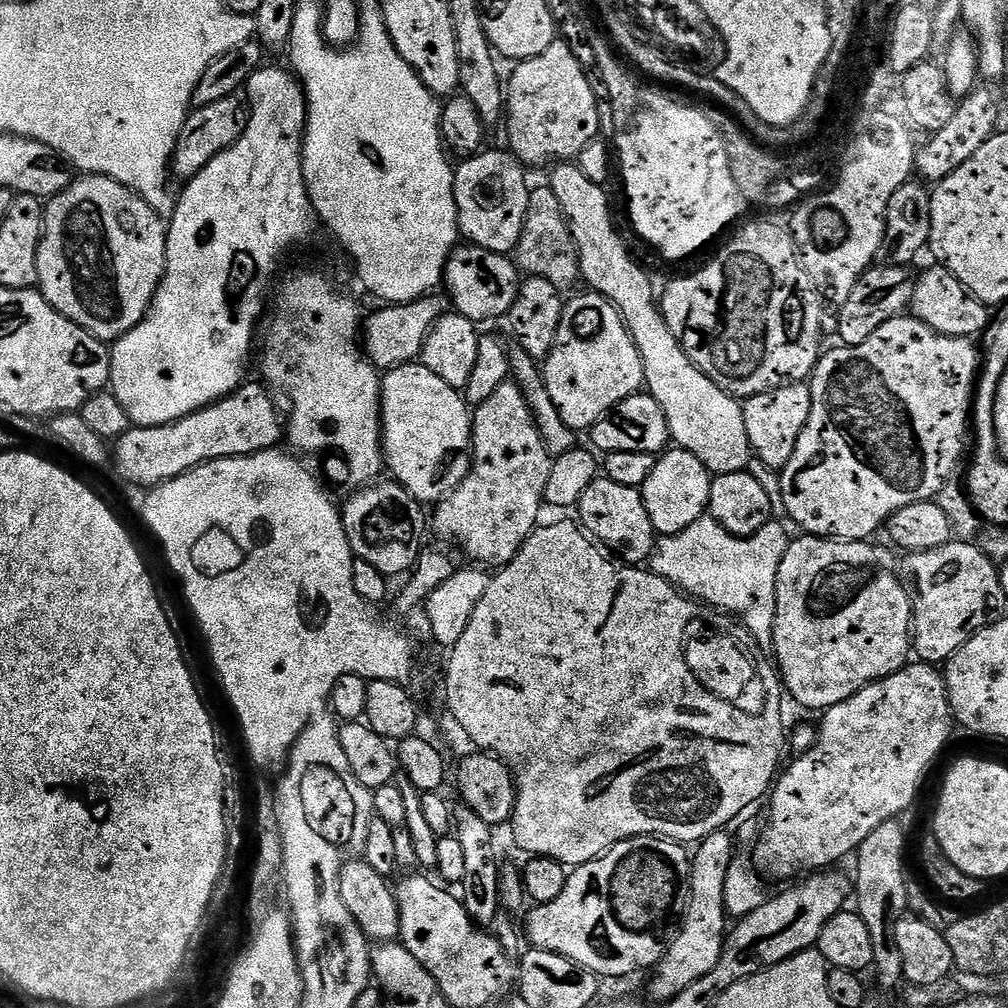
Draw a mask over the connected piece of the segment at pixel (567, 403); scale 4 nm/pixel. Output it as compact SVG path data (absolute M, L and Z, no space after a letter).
M587 295L576 296L565 303L562 322L556 335L556 345L542 364L545 390L554 401L554 406L558 406L562 422L577 430L591 429L592 424L601 420L615 404L636 395L644 388L642 358L638 354L638 346L634 346L634 338L630 338L620 312L605 296Z

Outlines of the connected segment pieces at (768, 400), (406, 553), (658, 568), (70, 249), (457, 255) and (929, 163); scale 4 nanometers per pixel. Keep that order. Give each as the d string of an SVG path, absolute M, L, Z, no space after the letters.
M789 382L771 392L747 397L743 401L746 438L750 438L753 457L760 459L766 466L782 470L794 454L798 434L806 426L812 409L812 389L804 382Z
M419 362L393 368L383 377L382 451L387 471L392 471L393 478L401 485L381 479L355 489L349 495L352 497L342 504L342 515L353 557L370 562L384 576L403 577L416 567L422 551L420 539L424 536L424 512L416 500L429 505L443 500L468 477L472 468L469 448L473 413L470 408L468 412L460 396L463 395L457 389L442 382L438 374L430 374Z
M705 514L701 516L698 522L688 524L686 530L681 532L674 532L665 535L663 539L657 543L651 557L650 557L650 568L651 571L657 572L662 578L666 578L676 588L680 589L685 596L691 598L693 601L701 602L705 600L712 608L721 608L724 612L729 612L732 616L741 616L744 619L744 628L749 632L750 635L756 639L756 644L766 654L772 652L772 643L774 642L774 614L776 613L776 583L778 582L778 566L782 566L782 558L784 552L788 549L788 541L790 539L789 533L784 533L784 528L777 522L770 522L766 526L762 526L762 530L758 530L758 534L753 536L732 536L729 532L722 527L718 521L712 519L711 516Z
M81 175L45 203L44 237L38 246L38 291L54 310L85 328L91 336L115 342L134 330L148 313L164 277L167 241L165 221L137 192L114 182L114 178Z
M457 246L448 255L443 283L446 288L448 284L447 295L450 297L451 307L472 321L481 322L480 320L496 320L499 316L500 319L507 317L514 306L521 279L522 273L516 267L515 259L509 258L505 253L475 246Z
M977 86L972 89L969 96L963 97L959 101L954 118L950 118L950 122L946 122L946 126L942 126L942 130L931 133L928 140L923 141L922 147L916 154L915 171L925 176L925 181L939 182L944 180L954 170L958 170L958 166L962 166L962 162L966 162L966 158L974 158L974 154L978 151L978 146L982 146L992 136L996 135L1000 120L1000 100L996 97L995 87Z

